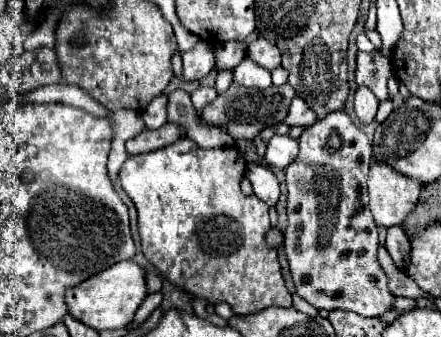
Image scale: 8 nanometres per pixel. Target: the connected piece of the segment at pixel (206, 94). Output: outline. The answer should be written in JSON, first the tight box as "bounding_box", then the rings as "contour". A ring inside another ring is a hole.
{"bounding_box":[192,86,216,114],"contour":[[[200,86],[198,90],[192,92],[192,104],[194,104],[194,108],[196,108],[198,114],[200,114],[202,108],[208,104],[208,100],[214,100],[214,98],[216,98],[216,90],[214,90],[214,88],[204,88],[204,86]]]}

